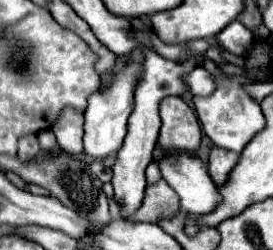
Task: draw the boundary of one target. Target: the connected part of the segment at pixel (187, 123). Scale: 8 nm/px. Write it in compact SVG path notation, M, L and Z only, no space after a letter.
M181 97L161 101L161 133L159 145L165 151L195 151L201 141L199 121L195 111Z

